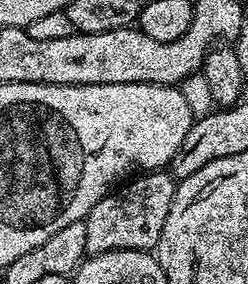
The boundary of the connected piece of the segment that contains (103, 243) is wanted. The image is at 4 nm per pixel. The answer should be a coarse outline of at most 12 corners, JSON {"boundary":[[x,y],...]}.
{"boundary":[[149,171],[87,217],[88,256],[151,251],[176,180]]}

